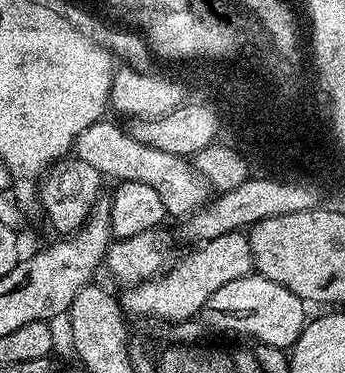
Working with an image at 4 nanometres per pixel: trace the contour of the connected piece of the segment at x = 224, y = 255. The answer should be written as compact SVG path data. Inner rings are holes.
M242 230L224 232L215 238L205 239L199 250L191 252L187 258L173 263L157 278L149 282L137 282L134 286L126 286L120 294L123 311L131 319L158 318L159 323L189 322L194 314L203 309L212 292L222 288L228 280L245 278L254 270L254 257L250 251L250 241Z

